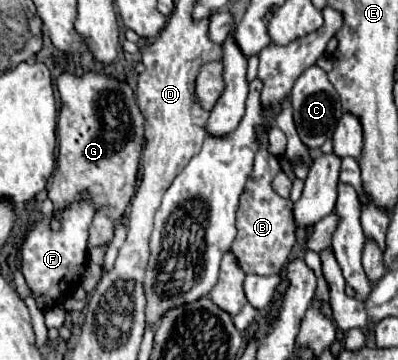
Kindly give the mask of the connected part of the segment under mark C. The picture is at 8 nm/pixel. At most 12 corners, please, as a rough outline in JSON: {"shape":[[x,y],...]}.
{"shape":[[317,65],[291,91],[297,133],[311,151],[343,115],[335,87]]}

